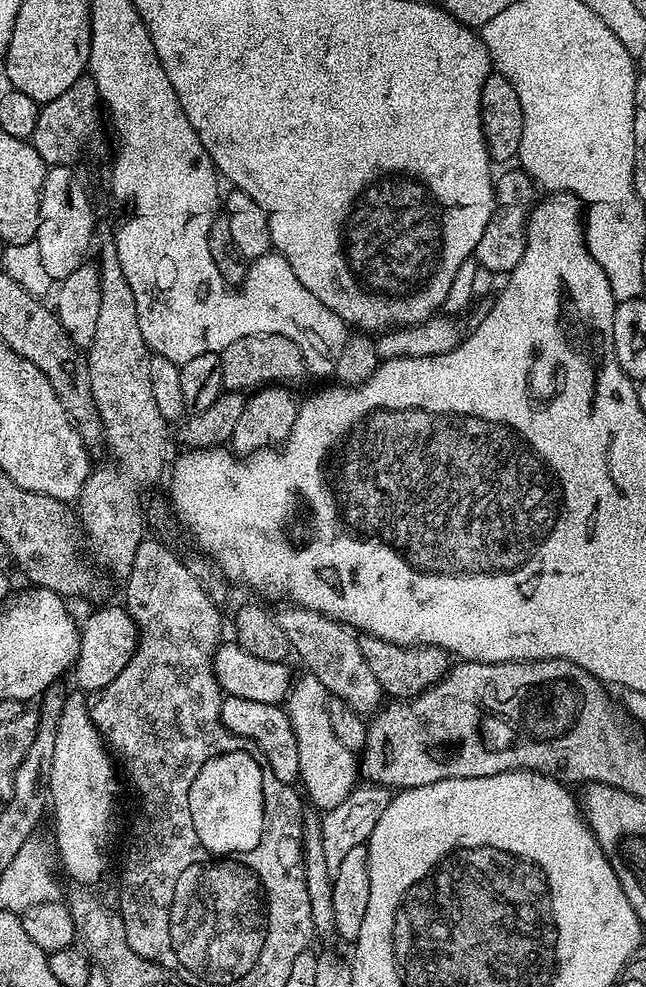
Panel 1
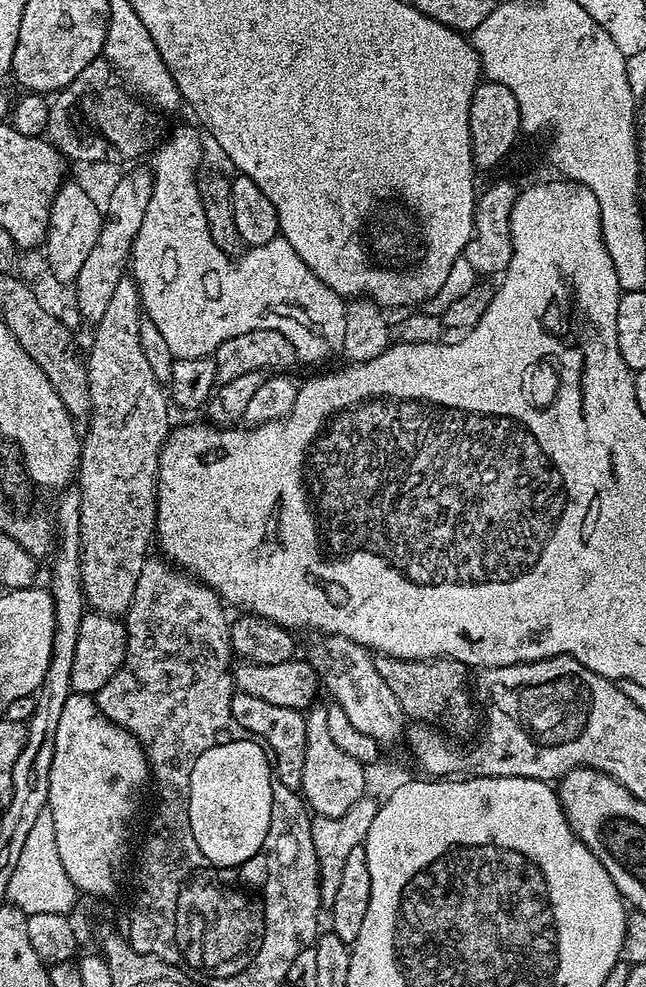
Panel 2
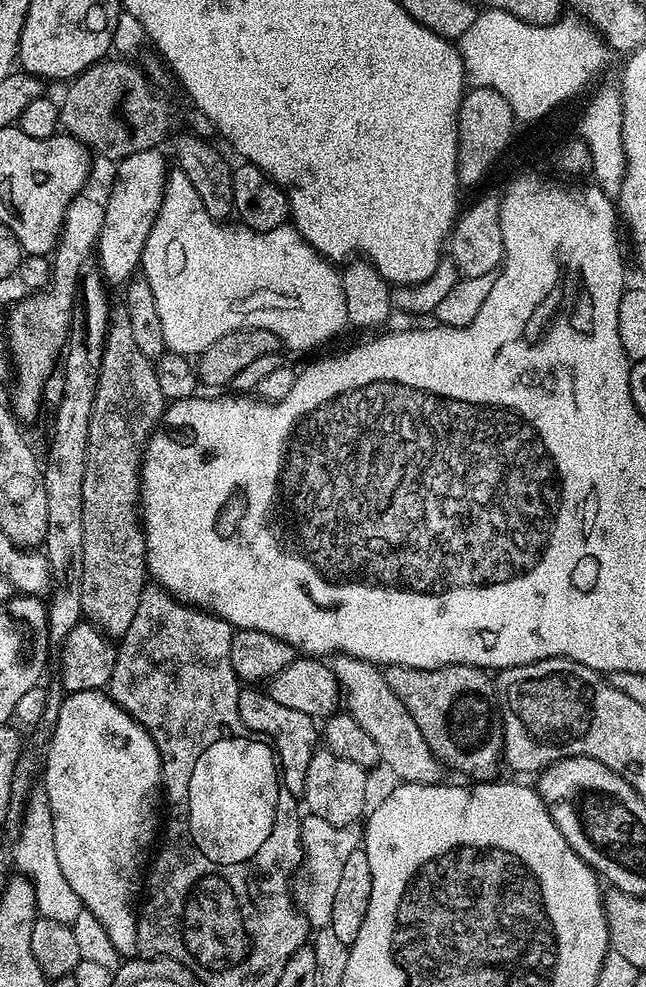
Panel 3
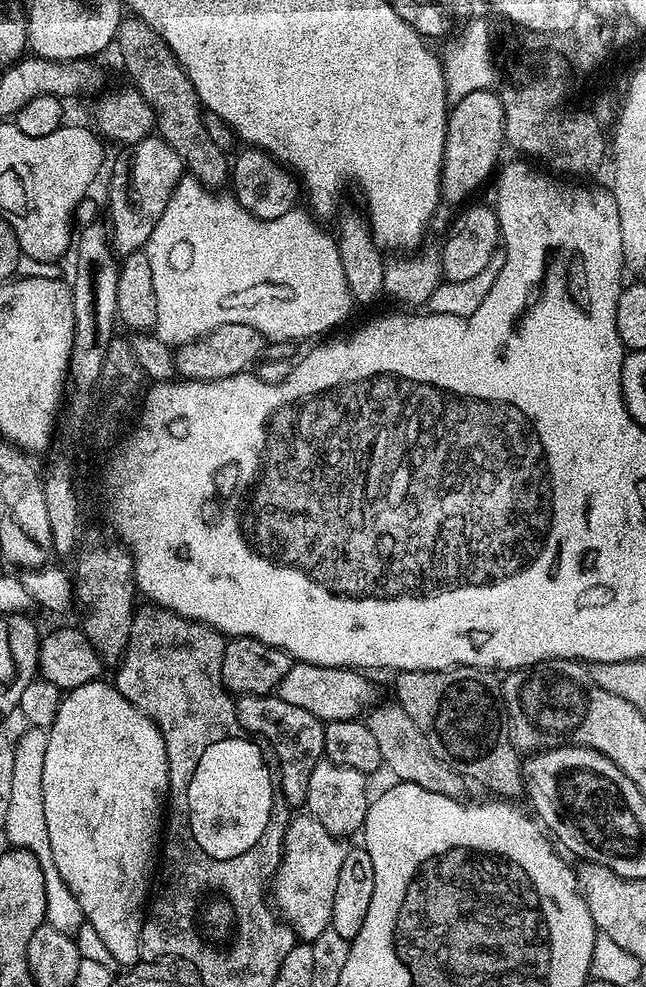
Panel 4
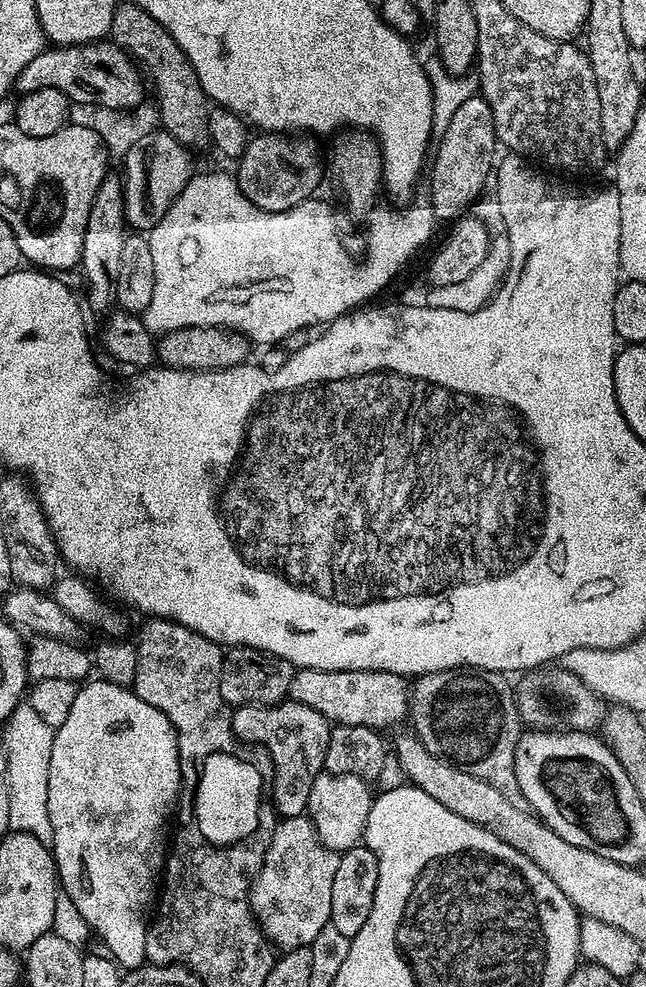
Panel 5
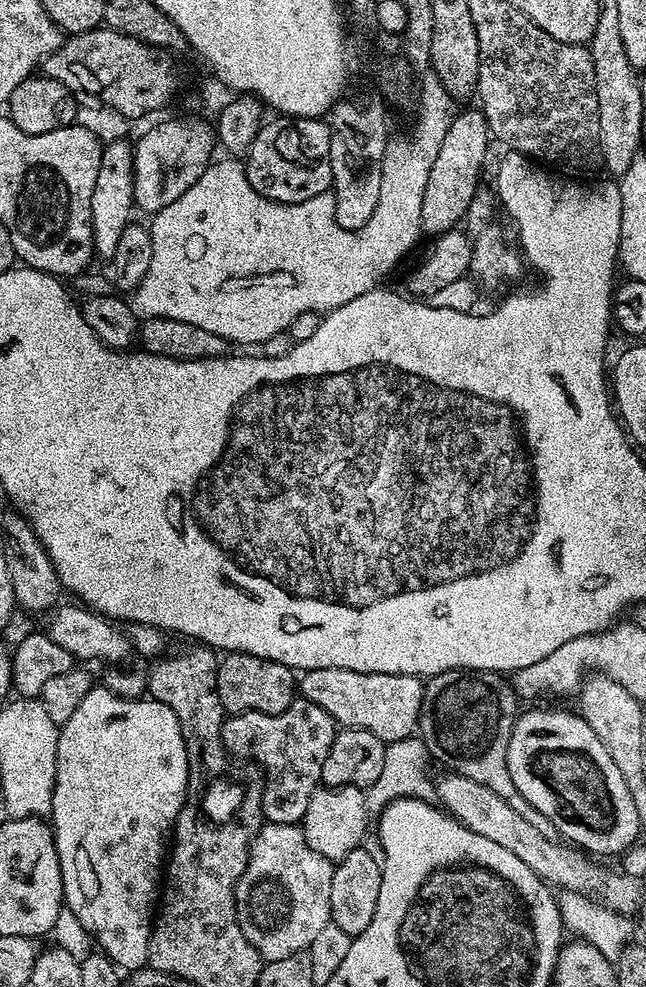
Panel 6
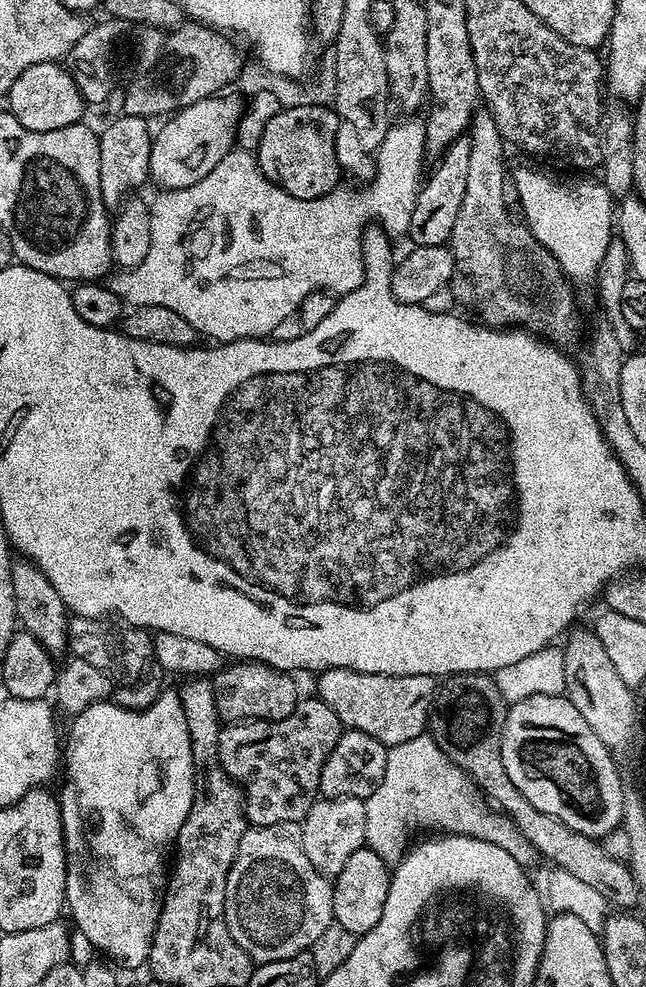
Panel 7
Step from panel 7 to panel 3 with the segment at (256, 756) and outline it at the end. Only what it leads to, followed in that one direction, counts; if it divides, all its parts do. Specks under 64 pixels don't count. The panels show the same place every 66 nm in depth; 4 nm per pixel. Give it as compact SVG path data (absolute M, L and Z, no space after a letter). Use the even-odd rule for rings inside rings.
M256 686L241 687L238 694L238 714L240 721L251 732L256 732L269 741L276 753L282 783L290 794L297 798L303 797L306 786L306 770L310 770L310 758L314 758L318 747L318 724L315 719L299 710L290 710L274 702L267 691Z

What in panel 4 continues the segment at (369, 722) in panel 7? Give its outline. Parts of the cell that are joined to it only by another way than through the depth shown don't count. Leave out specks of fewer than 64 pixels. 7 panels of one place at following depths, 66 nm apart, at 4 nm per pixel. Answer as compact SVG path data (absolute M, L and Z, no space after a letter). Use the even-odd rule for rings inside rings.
M296 662L293 663L290 674L286 674L286 678L282 678L278 694L282 698L282 702L290 702L290 706L299 706L309 714L314 714L314 718L319 720L325 722L354 720L377 699L371 682L364 676L367 675L360 670Z

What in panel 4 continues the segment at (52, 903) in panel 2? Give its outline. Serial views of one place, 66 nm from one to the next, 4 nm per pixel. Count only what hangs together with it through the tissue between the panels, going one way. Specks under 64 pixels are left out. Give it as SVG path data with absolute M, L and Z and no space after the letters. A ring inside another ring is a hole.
M29 727L15 741L14 782L10 785L10 811L6 813L6 822L2 832L8 835L13 849L34 854L42 866L44 885L46 886L46 914L44 919L55 930L75 934L84 923L84 911L78 906L78 898L70 894L58 866L54 866L54 854L50 850L50 834L46 830L46 806L42 806L42 765L46 762L47 731L43 728Z

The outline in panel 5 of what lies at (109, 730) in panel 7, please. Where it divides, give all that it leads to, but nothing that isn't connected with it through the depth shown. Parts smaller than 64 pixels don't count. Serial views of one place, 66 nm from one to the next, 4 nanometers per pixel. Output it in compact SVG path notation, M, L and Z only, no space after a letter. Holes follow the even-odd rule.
M92 678L78 687L77 697L71 703L70 712L60 728L55 729L55 733L54 750L50 750L50 798L46 798L46 806L50 806L52 827L50 847L52 858L56 861L59 887L63 895L70 897L74 906L78 906L82 918L86 918L86 922L92 928L95 939L110 948L112 960L121 969L143 968L146 964L146 934L154 905L158 900L158 889L162 884L162 873L166 863L166 841L170 836L170 821L180 799L180 755L176 731L170 718L166 718L162 710L150 706L150 702L142 702L142 698L138 698L131 687L101 678Z

